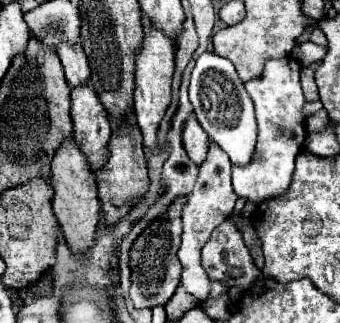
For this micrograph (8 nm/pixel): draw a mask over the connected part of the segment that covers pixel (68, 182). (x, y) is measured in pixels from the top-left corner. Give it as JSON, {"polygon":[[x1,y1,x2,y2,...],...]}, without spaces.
{"polygon":[[72,137,64,139,64,143,56,149,56,155,52,159,52,209,54,215,62,227,62,233,74,253,80,253,82,249,90,247,94,241,94,229,100,221,100,199,98,189,94,181,94,171,90,169,90,163,86,155,80,151,80,147,74,143]]}

